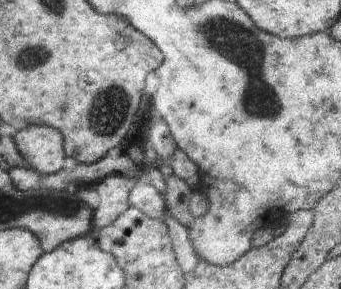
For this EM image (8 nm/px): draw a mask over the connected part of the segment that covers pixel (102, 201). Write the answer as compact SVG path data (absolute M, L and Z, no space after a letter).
M111 174L97 184L99 206L93 211L92 225L95 232L111 225L130 205L132 183L121 174Z

